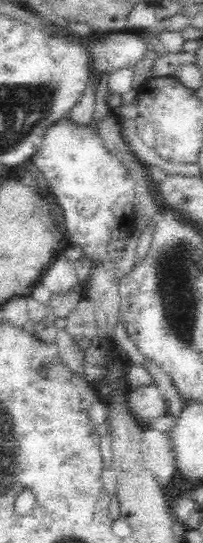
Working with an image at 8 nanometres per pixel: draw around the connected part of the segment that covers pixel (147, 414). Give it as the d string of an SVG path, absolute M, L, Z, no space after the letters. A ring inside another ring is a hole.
M157 385L131 389L127 397L131 414L137 421L150 426L156 418L168 415L166 401Z

